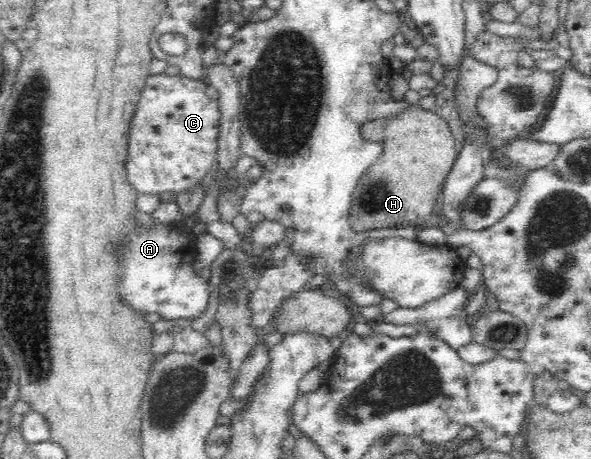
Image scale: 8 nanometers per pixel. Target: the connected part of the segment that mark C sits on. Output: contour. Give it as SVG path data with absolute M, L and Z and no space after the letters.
M151 74L142 89L142 96L130 119L127 134L127 157L125 171L129 184L137 193L159 195L166 191L181 195L188 187L202 183L209 170L218 161L218 121L221 117L217 100L206 95L208 83L205 80L194 80L190 77Z

